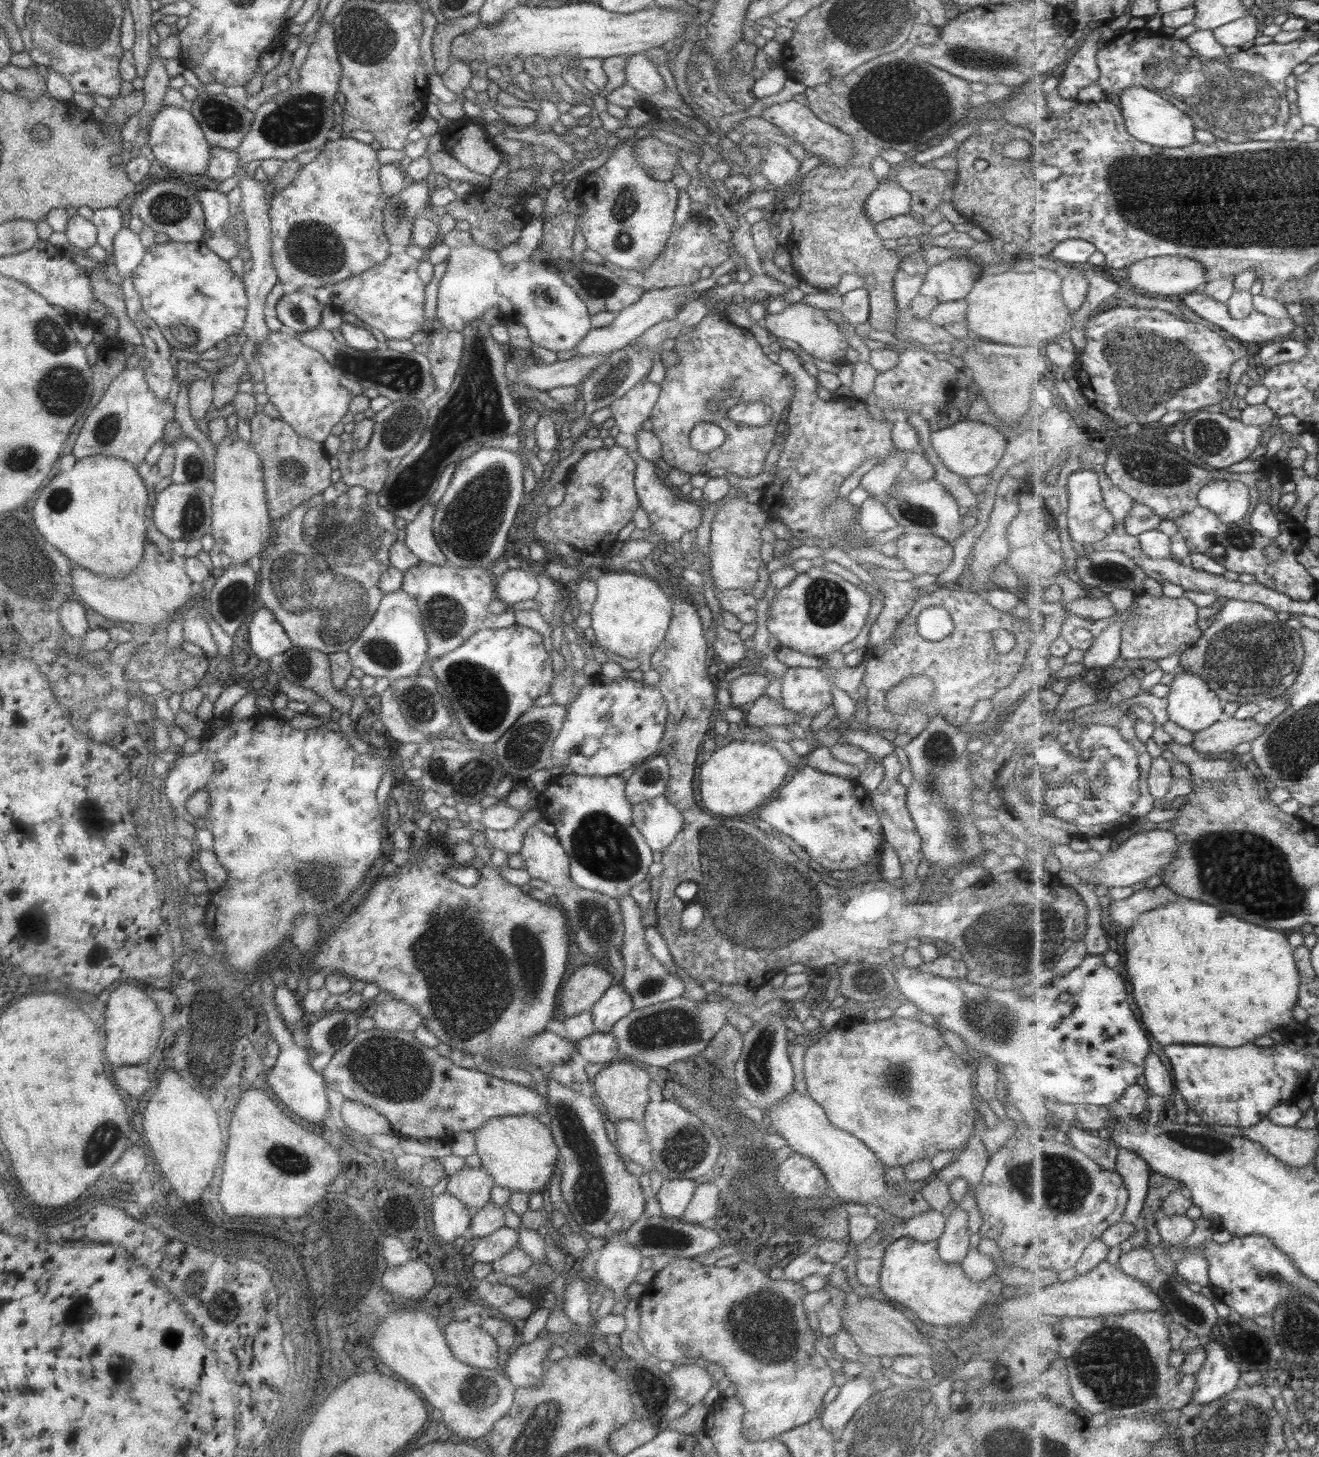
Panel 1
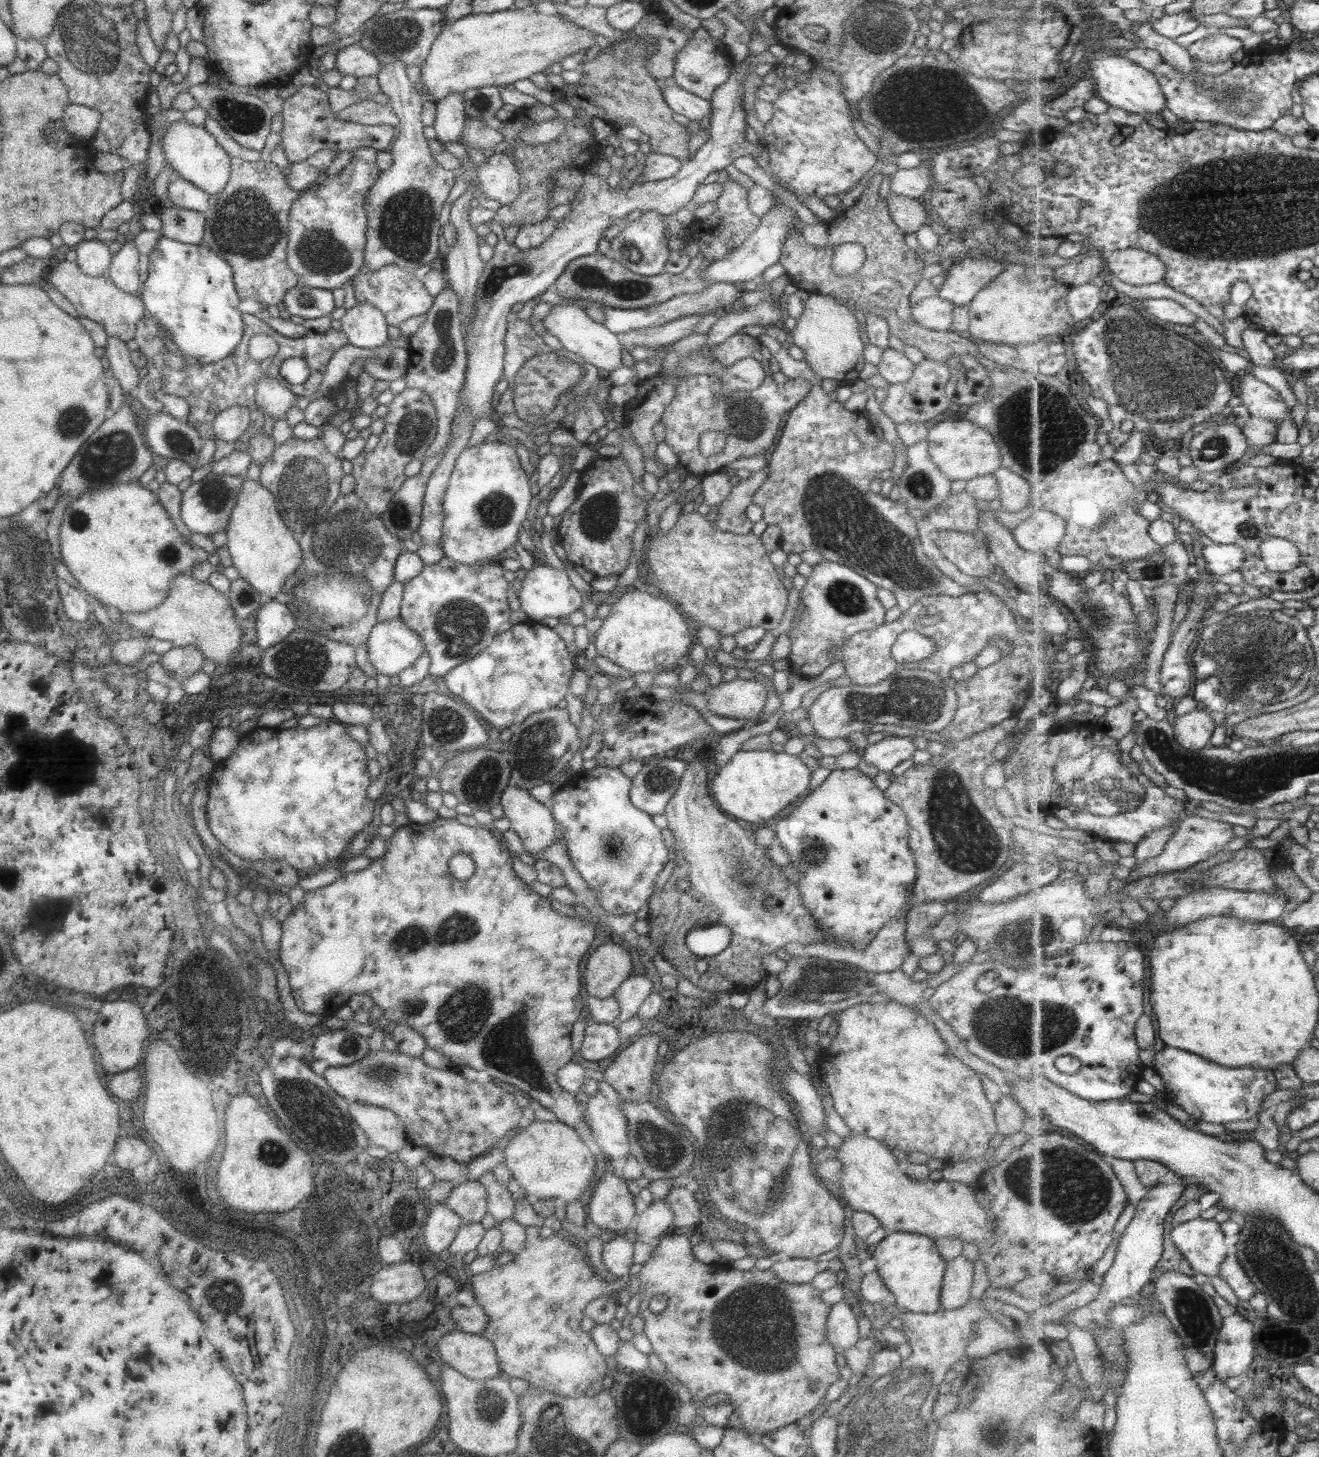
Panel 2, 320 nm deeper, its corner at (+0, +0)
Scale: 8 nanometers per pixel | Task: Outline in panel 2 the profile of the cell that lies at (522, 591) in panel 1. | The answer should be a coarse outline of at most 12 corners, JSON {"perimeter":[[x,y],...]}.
{"perimeter":[[562,569],[522,572],[519,610],[528,620],[567,617],[584,595]]}

